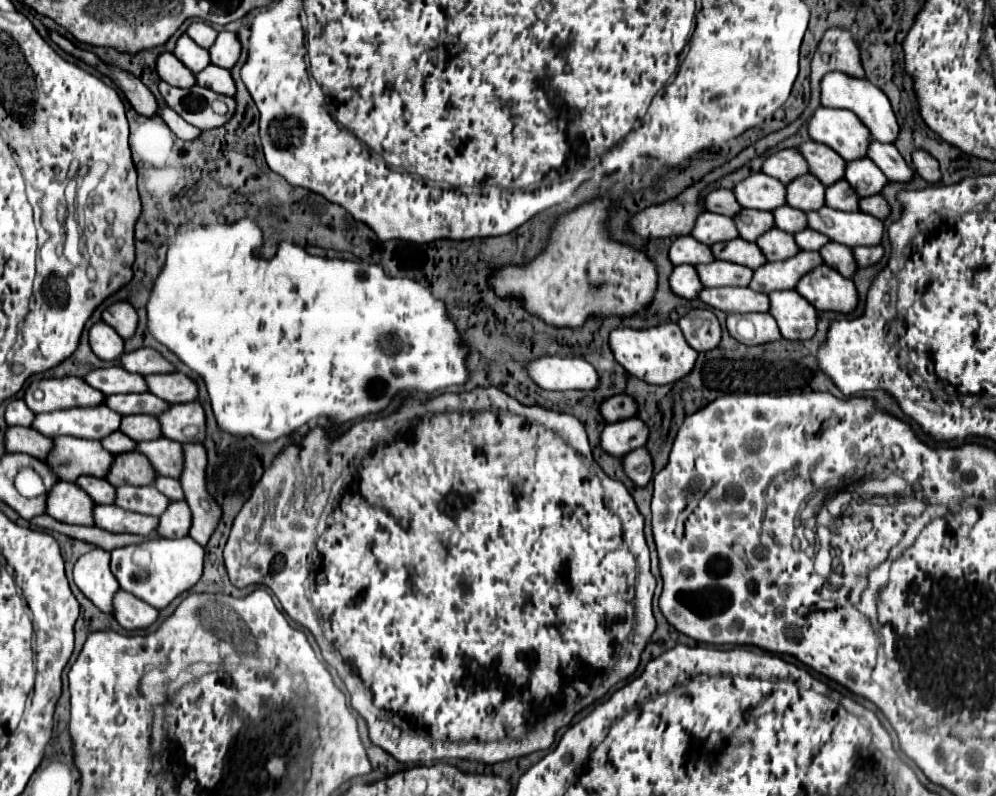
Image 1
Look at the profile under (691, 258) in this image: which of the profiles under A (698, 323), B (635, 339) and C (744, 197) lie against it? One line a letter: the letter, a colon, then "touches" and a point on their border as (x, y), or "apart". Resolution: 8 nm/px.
A: apart
B: apart
C: apart

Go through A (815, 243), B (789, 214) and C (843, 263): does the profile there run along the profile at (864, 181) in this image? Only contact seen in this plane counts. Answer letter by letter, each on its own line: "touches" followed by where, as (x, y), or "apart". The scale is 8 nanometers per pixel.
A: apart
B: apart
C: apart

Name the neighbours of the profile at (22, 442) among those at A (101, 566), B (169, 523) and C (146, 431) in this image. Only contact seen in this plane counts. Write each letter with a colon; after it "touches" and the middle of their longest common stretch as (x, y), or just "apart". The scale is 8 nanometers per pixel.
A: apart
B: apart
C: apart

